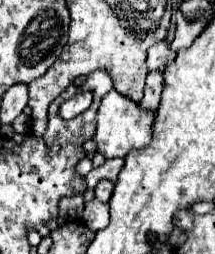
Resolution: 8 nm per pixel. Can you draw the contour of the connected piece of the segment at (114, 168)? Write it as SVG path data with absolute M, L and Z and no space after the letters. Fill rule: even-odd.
M107 159L103 165L93 167L93 169L87 173L85 183L87 183L87 187L95 187L101 179L115 181L121 169L123 169L123 159Z

